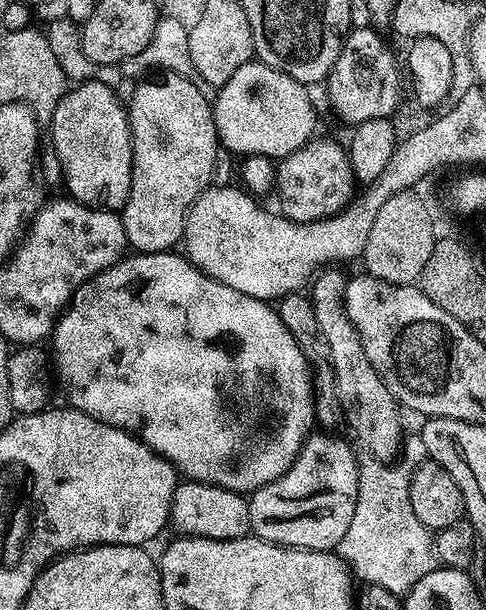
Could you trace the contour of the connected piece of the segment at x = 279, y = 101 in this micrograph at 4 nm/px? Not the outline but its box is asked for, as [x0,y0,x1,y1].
[212,59,317,159]

